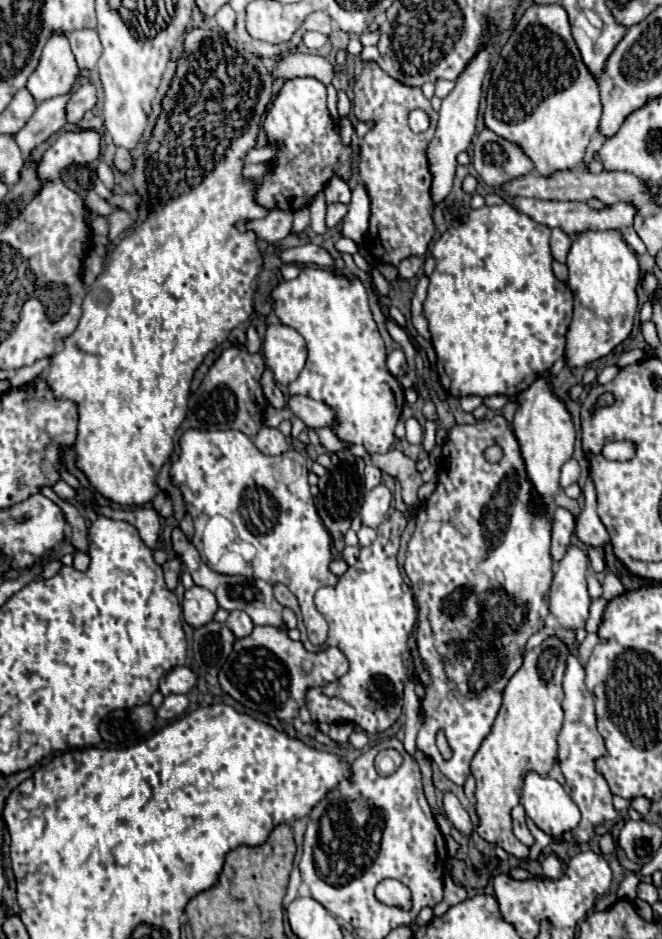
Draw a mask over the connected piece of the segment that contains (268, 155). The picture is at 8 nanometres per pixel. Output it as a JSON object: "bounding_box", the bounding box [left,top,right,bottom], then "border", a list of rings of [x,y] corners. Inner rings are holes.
{"bounding_box":[244,147,274,163],"border":[[[262,147],[262,149],[250,149],[250,151],[246,153],[244,161],[246,161],[246,163],[264,163],[264,161],[268,161],[268,159],[272,159],[272,157],[274,157],[274,149]]]}

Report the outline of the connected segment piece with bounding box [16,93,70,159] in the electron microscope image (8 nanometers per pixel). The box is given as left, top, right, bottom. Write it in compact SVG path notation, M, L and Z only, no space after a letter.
M70 93L64 97L54 97L44 103L40 103L34 111L34 115L28 119L28 123L18 131L16 141L24 155L24 159L30 159L30 153L34 147L44 143L50 135L60 131L66 125L64 117L64 105L68 101Z

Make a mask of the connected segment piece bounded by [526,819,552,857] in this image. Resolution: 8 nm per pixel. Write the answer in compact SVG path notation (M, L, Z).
M526 819L526 821L528 821L528 827L532 829L532 835L534 835L534 839L536 839L536 843L534 843L534 845L536 845L536 857L538 857L538 855L540 855L540 851L542 851L546 845L550 845L550 841L552 841L552 839L550 839L544 831L540 831L540 829L530 821L530 819Z

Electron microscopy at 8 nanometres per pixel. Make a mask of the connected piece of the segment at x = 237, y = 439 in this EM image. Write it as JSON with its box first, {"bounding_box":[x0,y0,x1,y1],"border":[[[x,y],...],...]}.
{"bounding_box":[170,429,338,645],"border":[[[186,429],[180,437],[180,449],[182,453],[178,461],[172,463],[170,475],[172,481],[180,487],[186,511],[194,521],[192,545],[204,553],[202,535],[208,519],[210,523],[206,527],[206,541],[212,545],[216,541],[220,543],[228,539],[228,525],[222,523],[226,521],[224,517],[228,517],[234,523],[238,537],[256,549],[252,561],[242,561],[242,575],[264,579],[270,585],[284,583],[300,601],[308,639],[314,645],[324,645],[328,625],[314,605],[314,593],[320,587],[336,585],[338,577],[328,571],[332,561],[332,539],[324,529],[324,523],[320,521],[314,499],[310,495],[306,457],[294,449],[276,457],[264,455],[258,451],[250,437],[236,429]]]}

